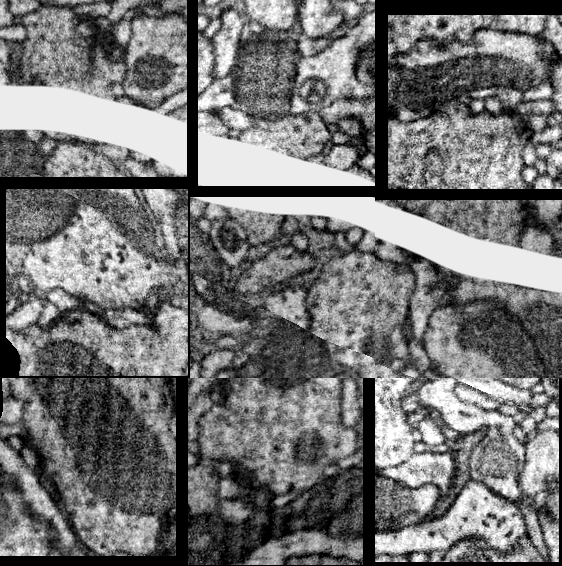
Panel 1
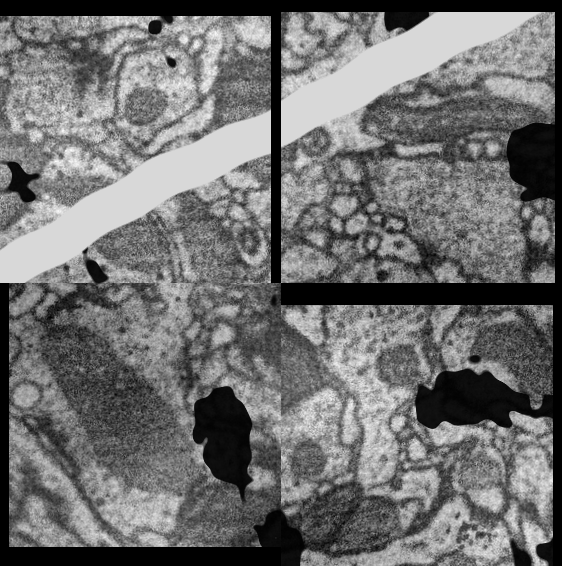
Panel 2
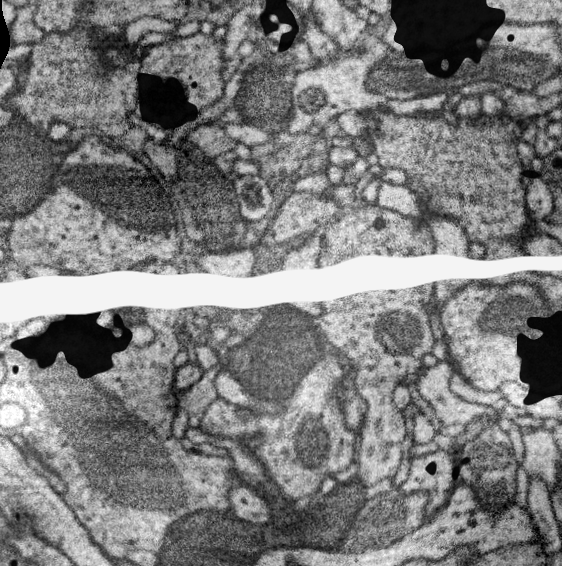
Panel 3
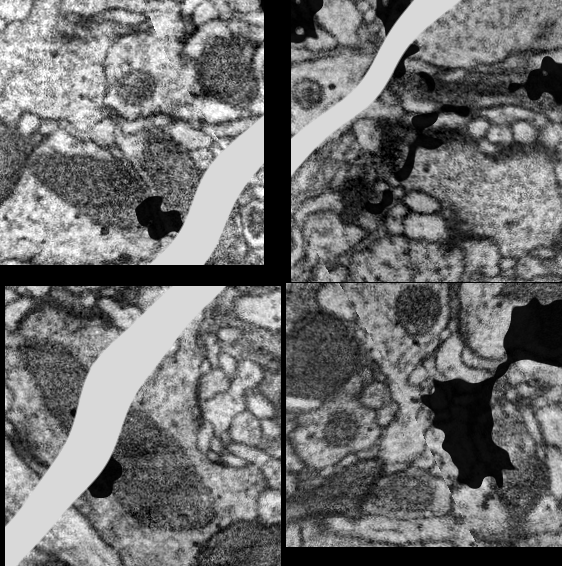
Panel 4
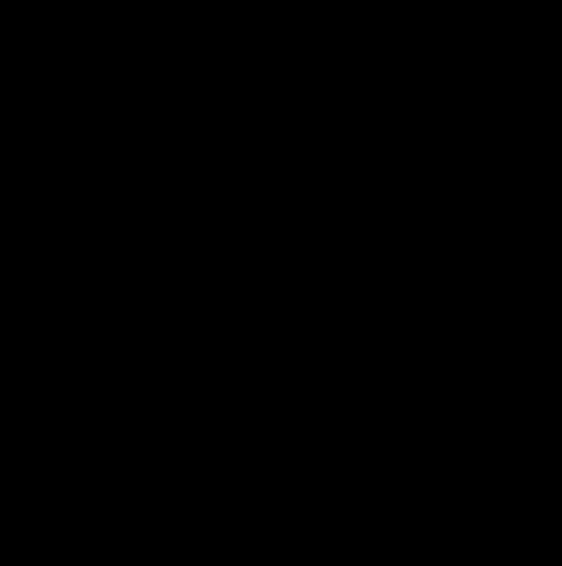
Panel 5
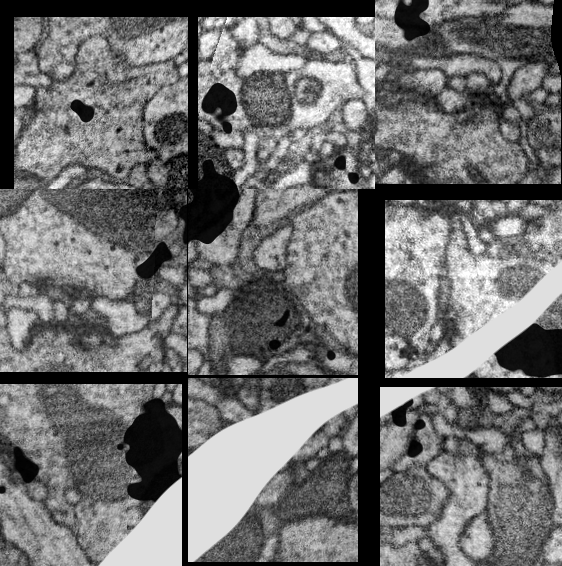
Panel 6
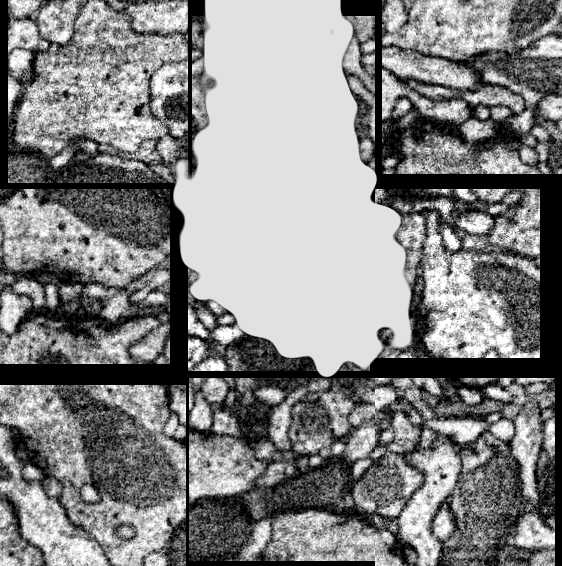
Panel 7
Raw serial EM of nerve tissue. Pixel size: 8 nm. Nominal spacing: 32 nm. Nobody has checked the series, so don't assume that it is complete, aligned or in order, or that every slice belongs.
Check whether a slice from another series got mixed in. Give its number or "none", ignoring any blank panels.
none

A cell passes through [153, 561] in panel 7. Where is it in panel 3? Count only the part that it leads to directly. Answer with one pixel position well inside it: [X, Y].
[148, 561]

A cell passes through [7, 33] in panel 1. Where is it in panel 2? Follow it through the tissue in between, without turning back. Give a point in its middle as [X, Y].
[2, 73]

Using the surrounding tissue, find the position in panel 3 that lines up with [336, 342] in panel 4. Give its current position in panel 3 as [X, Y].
[298, 335]

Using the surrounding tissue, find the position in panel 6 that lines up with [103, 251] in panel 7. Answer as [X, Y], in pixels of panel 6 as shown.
[106, 262]

